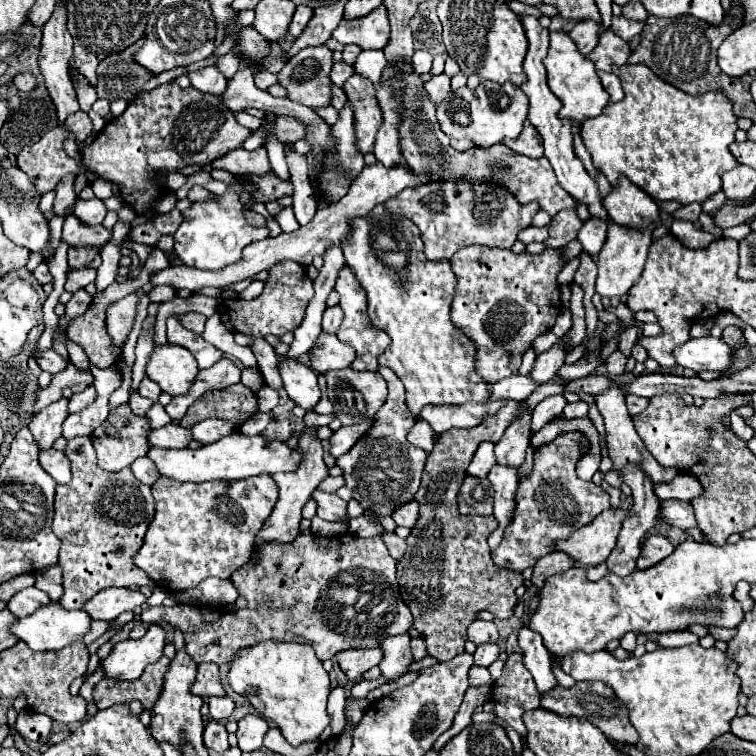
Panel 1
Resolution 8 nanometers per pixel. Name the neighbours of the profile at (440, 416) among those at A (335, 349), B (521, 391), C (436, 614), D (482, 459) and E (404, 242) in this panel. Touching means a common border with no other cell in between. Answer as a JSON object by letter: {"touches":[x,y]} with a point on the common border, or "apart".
{"A":"apart","B":{"touches":[498,399]},"C":{"touches":[477,425]},"D":"apart","E":{"touches":[452,404]}}

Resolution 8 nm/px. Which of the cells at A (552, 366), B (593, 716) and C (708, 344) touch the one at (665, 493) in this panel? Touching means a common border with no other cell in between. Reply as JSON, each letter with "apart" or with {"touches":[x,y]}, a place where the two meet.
{"A":"apart","B":"apart","C":"apart"}

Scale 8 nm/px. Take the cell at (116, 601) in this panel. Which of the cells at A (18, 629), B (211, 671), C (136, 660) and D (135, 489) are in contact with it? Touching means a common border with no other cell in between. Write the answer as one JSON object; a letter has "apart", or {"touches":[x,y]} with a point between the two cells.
{"A":{"touches":[87,614]},"B":"apart","C":"apart","D":{"touches":[100,591]}}

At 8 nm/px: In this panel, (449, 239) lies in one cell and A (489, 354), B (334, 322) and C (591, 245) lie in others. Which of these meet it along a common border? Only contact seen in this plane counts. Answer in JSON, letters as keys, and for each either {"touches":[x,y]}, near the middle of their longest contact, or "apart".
{"A":{"touches":[479,244]},"B":"apart","C":"apart"}

